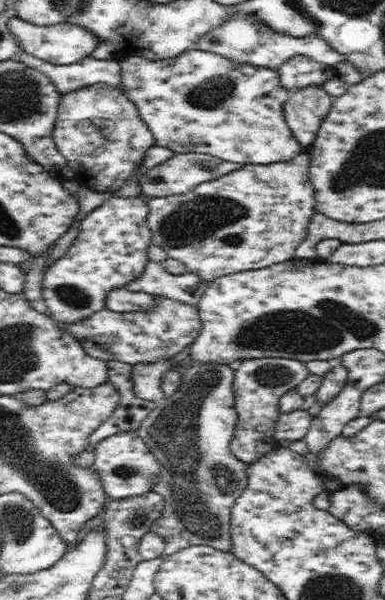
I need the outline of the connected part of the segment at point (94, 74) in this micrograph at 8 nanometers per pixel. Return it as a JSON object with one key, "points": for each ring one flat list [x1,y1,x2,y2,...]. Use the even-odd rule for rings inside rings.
{"points":[[29,53,17,55,19,62,44,73,57,86,59,94,75,92,95,83,107,83,113,88,121,86,120,61,85,57,72,65,54,65]]}

